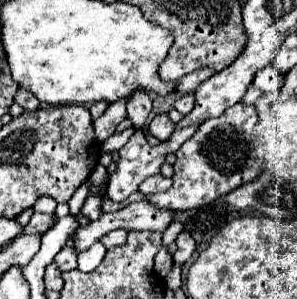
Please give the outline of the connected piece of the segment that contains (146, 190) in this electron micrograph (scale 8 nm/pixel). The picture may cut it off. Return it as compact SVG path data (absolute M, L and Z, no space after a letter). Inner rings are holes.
M157 174L157 176L147 178L147 180L139 186L139 192L143 192L143 194L157 194L157 192L165 192L165 190L169 190L169 188L171 188L171 178L165 178L165 176Z

